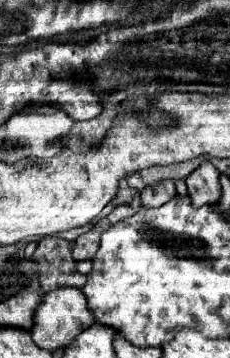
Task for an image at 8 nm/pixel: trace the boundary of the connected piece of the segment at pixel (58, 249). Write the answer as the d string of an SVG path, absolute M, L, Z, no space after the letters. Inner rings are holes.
M59 236L43 238L37 244L33 260L39 264L43 292L51 292L61 286L83 288L87 282L87 276L77 272L77 262L71 256L71 242Z

